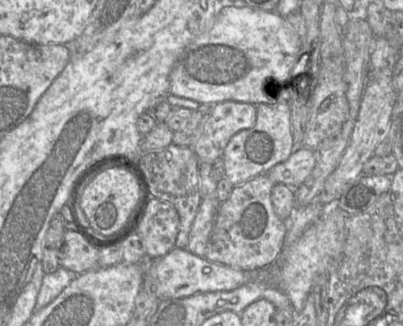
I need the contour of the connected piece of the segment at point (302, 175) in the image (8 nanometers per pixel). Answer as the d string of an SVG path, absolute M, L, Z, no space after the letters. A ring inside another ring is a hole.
M300 148L293 151L287 160L273 166L265 174L275 184L285 184L295 189L310 175L315 164L315 150Z

